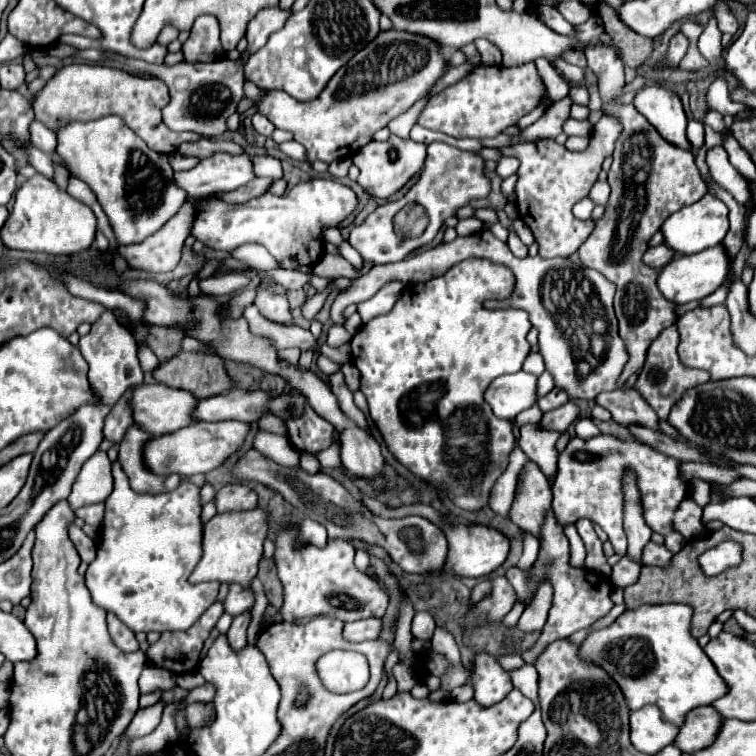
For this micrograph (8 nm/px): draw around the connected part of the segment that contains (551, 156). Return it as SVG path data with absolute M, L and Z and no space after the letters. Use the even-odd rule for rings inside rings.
M604 115L590 133L588 150L568 151L554 139L536 139L530 143L516 143L510 149L502 149L504 155L514 155L520 159L518 183L516 183L516 209L520 219L530 227L534 239L540 245L542 257L570 257L594 231L594 221L580 221L572 215L576 201L588 195L590 187L602 169L606 157L614 153L618 137L622 133L622 123L614 115ZM591 151L597 154L591 155Z

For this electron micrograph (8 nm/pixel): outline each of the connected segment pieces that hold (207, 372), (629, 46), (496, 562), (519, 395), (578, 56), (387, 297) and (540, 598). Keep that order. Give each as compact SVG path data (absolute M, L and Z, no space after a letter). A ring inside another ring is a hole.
M180 351L152 371L152 377L168 387L190 391L196 399L220 395L230 389L222 359L214 353Z
M598 3L598 15L604 21L604 29L606 33L612 37L614 47L618 47L622 51L622 61L626 67L640 67L652 51L652 39L642 37L638 33L634 33L632 29L628 29L622 21L618 21L614 9L606 3Z
M454 523L454 527L446 527L444 529L446 537L448 537L448 563L446 569L454 571L456 575L462 577L486 577L492 571L496 571L510 555L510 539L494 529L494 527L486 527L486 525L462 525L462 523Z
M526 371L496 377L488 385L484 399L496 417L512 419L536 403L536 379L536 375Z
M566 49L560 59L564 59L566 63L574 63L574 65L580 65L580 67L586 67L586 57L580 49Z
M400 281L390 283L390 285L384 285L372 299L358 303L358 313L360 313L362 321L366 323L366 321L370 321L370 319L374 319L378 315L388 313L392 309L394 301L400 297L402 289L404 289L404 285Z
M548 583L540 585L534 601L524 609L520 621L518 621L518 629L526 631L526 633L534 633L534 631L542 631L546 617L548 617L548 609L552 603L552 587Z

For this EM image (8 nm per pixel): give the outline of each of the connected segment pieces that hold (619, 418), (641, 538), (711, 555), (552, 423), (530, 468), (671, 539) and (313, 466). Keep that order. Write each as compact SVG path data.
M622 387L610 393L602 393L596 397L596 401L612 413L612 419L616 423L624 427L628 427L630 423L640 423L658 431L658 415L654 413L654 409L650 409L650 405L646 405L646 399L642 399L636 387Z
M628 475L624 479L624 495L626 495L626 511L624 511L624 531L628 535L628 551L626 555L636 561L642 563L642 549L646 547L646 543L652 537L652 529L646 525L644 517L642 517L642 507L640 507L640 497L638 497L638 489L634 485L634 477Z
M734 541L720 543L700 555L700 567L706 575L718 575L724 569L740 563L740 545Z
M568 401L568 403L564 403L562 407L544 413L540 425L546 427L546 429L556 429L556 431L564 433L564 431L566 431L578 417L580 417L580 409L578 409L578 405L574 405L572 401Z
M528 461L518 475L518 487L514 493L512 507L508 511L510 521L538 537L538 527L542 525L546 509L550 509L550 501L552 491L546 475L536 463Z
M668 533L666 535L666 541L664 541L664 545L672 551L672 553L678 553L682 547L684 547L684 537L680 535L680 533Z
M300 453L300 466L310 474L314 474L320 469L319 461L308 453Z

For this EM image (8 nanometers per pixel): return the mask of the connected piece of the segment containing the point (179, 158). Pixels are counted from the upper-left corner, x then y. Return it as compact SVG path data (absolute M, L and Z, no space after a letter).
M170 153L168 161L170 161L174 171L186 171L186 169L192 169L198 163L198 157L186 157L186 155L180 155L180 153Z

